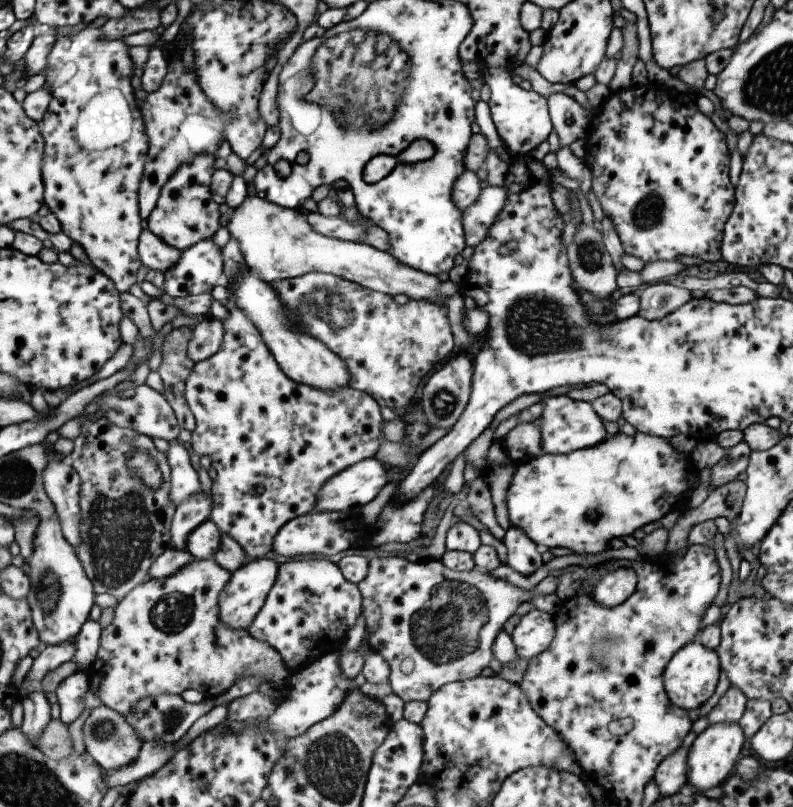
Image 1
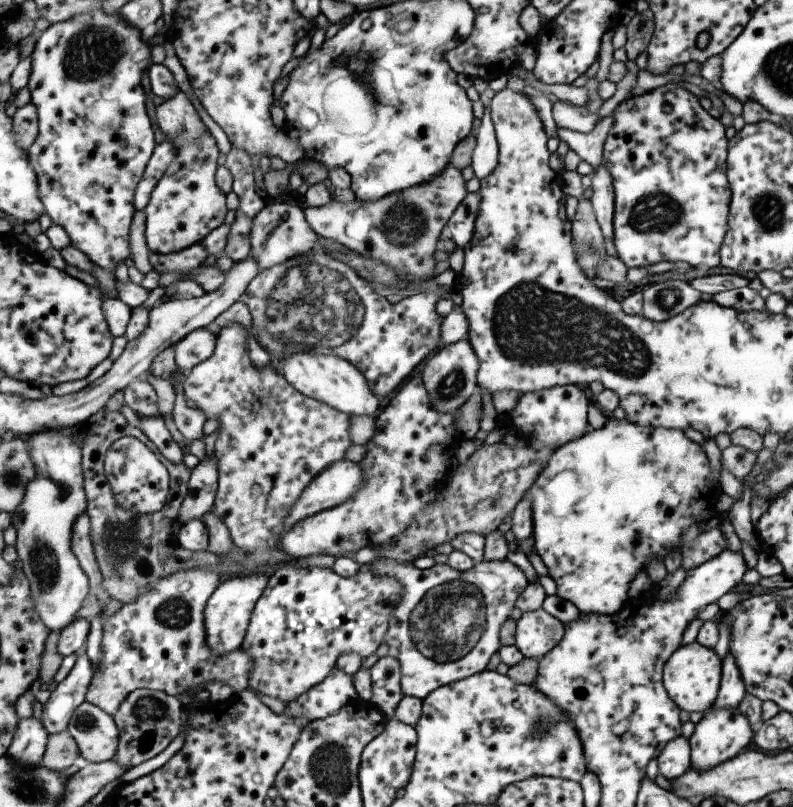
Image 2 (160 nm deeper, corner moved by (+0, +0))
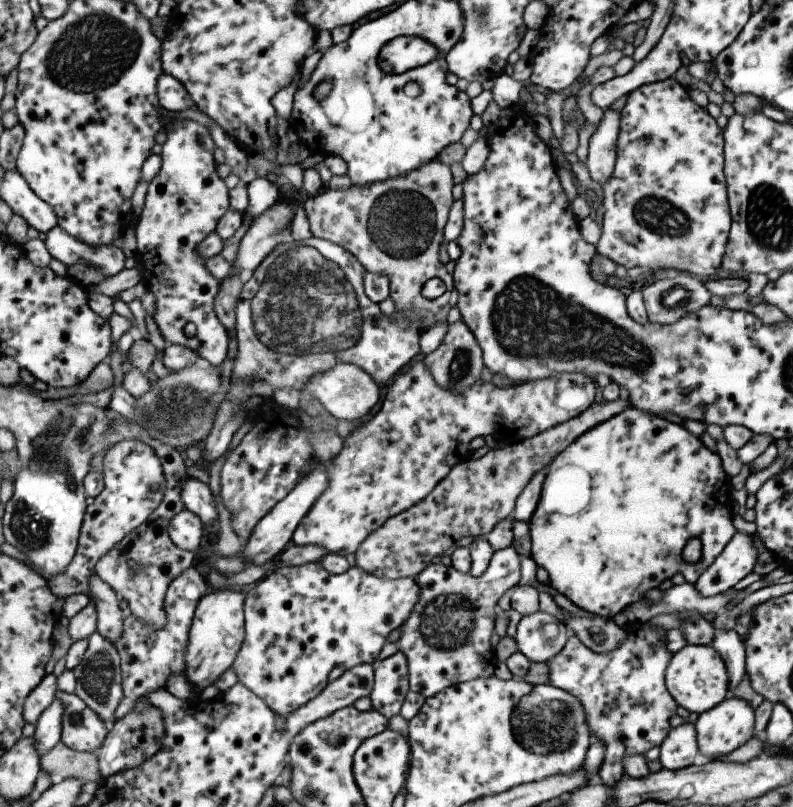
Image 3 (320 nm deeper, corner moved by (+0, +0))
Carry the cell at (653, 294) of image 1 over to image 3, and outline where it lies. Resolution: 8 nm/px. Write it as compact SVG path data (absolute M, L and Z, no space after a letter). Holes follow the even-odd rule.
M681 271L674 278L655 281L641 290L642 302L646 311L647 320L657 325L669 325L677 322L687 312L695 312L703 306L709 305L711 294L705 290L703 284L693 275Z

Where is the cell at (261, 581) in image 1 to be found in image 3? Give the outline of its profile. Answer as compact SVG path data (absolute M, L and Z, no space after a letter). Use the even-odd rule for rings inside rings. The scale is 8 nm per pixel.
M225 587L211 590L209 594L203 596L202 599L200 599L198 602L197 611L194 613L194 620L190 626L190 635L189 638L187 638L187 648L186 648L187 668L185 668L185 672L183 672L185 678L187 678L189 682L191 682L191 686L195 686L195 688L197 688L198 694L196 695L196 698L198 698L199 693L203 691L205 687L214 684L215 680L218 680L219 676L222 676L223 672L226 672L228 669L230 669L231 664L235 661L235 656L237 656L237 652L239 651L239 648L241 647L241 644L243 643L244 640L243 600L245 600L245 593L232 592L231 590L228 590L227 587Z

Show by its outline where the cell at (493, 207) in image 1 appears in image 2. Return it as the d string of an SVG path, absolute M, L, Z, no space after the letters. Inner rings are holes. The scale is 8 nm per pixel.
M476 192L465 194L446 222L456 248L462 249L471 238L479 201Z

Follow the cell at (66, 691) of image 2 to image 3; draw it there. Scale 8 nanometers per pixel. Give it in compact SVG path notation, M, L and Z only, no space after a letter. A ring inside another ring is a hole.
M59 698L53 700L53 704L41 714L36 725L34 736L38 740L39 754L51 752L51 750L62 740L63 716L65 716L65 706Z

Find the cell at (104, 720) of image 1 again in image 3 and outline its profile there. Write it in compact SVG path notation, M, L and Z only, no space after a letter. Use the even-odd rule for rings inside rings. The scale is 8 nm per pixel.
M57 692L65 706L62 740L75 751L99 752L110 735L106 721L75 692Z

